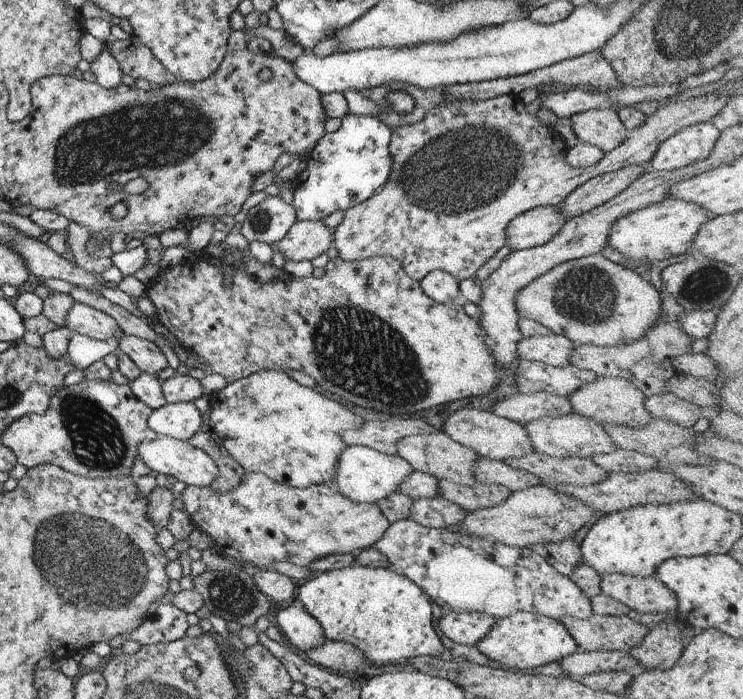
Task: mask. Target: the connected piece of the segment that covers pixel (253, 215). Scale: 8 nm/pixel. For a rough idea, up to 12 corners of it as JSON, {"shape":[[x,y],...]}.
{"shape":[[282,197],[249,205],[240,228],[251,243],[275,245],[296,222]]}

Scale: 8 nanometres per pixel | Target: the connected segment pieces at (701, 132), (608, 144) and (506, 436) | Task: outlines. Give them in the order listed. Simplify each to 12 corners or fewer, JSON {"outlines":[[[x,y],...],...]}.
{"outlines":[[[710,121],[680,129],[658,145],[655,171],[706,160],[720,133]],[[610,107],[569,119],[580,141],[605,153],[630,133]],[[465,408],[442,428],[452,440],[499,461],[534,452],[526,427]]]}

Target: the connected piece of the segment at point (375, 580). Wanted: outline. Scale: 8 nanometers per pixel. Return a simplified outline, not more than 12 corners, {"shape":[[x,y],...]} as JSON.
{"shape":[[394,569],[311,575],[297,603],[378,667],[446,651]]}

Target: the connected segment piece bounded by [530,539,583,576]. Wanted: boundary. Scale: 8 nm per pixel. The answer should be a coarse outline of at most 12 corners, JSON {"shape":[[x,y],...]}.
{"shape":[[573,539],[530,548],[569,576],[583,560]]}

